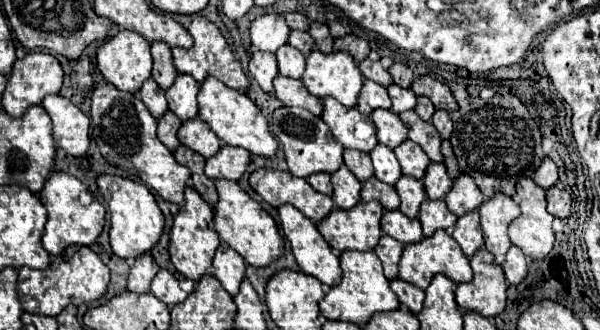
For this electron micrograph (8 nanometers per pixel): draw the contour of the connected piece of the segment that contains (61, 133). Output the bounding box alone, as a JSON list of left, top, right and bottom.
[43,94,89,156]

